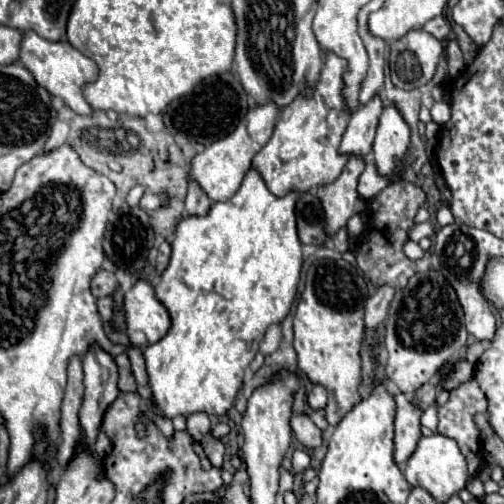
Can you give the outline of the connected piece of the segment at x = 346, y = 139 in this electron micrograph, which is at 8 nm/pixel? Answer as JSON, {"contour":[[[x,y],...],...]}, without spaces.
{"contour":[[[375,96],[369,104],[359,106],[359,110],[353,112],[349,118],[349,126],[339,146],[339,154],[357,156],[357,158],[369,156],[381,112],[383,112],[383,106],[379,96]]]}

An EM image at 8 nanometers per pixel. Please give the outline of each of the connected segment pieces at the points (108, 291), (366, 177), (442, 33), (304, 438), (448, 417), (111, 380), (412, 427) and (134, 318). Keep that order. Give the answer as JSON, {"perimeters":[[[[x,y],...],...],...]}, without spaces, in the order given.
{"perimeters":[[[[99,270],[91,282],[91,292],[95,298],[103,298],[103,296],[113,296],[119,288],[119,282],[115,278],[113,272],[107,270]]],[[[407,154],[407,158],[401,162],[401,166],[393,174],[389,174],[389,176],[379,174],[375,162],[367,162],[363,174],[359,176],[359,186],[357,186],[359,198],[361,200],[375,198],[385,186],[389,186],[389,184],[393,184],[397,180],[403,180],[403,172],[407,172],[409,168],[411,168],[411,154]]],[[[437,16],[437,18],[429,20],[429,22],[423,26],[423,30],[425,30],[425,32],[429,32],[431,36],[439,38],[439,40],[445,40],[445,38],[447,38],[447,34],[451,32],[449,22],[447,22],[443,16]]],[[[293,414],[291,416],[291,428],[295,432],[295,438],[305,448],[321,446],[321,430],[311,422],[311,418],[307,414]]],[[[475,380],[455,388],[447,404],[439,408],[439,434],[449,436],[457,442],[461,454],[467,460],[471,476],[475,476],[479,466],[483,464],[479,430],[473,424],[473,416],[485,410],[487,398]]],[[[91,346],[89,352],[83,356],[83,372],[85,398],[79,410],[79,422],[83,428],[85,444],[93,448],[99,426],[103,422],[103,414],[119,396],[117,366],[107,352],[103,352],[99,346]]],[[[405,394],[395,396],[395,462],[405,462],[421,438],[421,410],[415,408]]],[[[139,280],[129,292],[125,292],[123,312],[131,345],[141,350],[161,340],[171,326],[167,308],[155,298],[153,286],[145,280]]]]}

